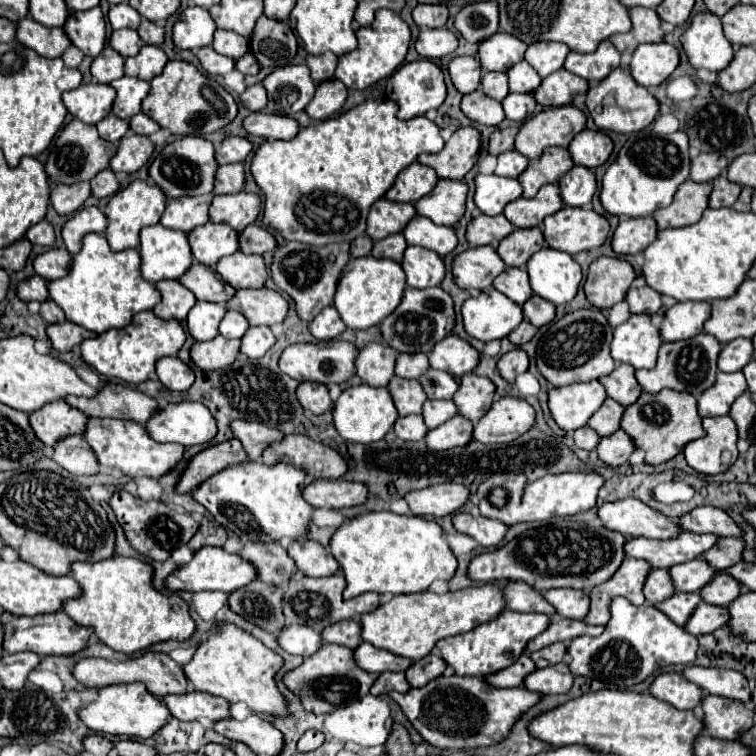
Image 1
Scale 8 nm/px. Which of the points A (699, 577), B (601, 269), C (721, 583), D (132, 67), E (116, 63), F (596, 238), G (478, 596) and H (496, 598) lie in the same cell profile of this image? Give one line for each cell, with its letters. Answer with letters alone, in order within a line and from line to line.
A
B
C
D
E
F
G H

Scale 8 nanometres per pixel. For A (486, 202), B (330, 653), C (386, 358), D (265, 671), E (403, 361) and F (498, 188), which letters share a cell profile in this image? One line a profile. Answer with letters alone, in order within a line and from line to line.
A F
B
C
D
E

